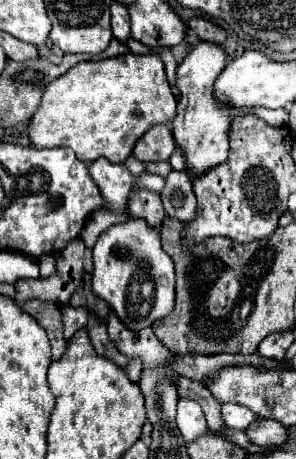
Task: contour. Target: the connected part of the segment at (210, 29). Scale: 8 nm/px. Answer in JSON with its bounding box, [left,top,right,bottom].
[188,16,228,44]

